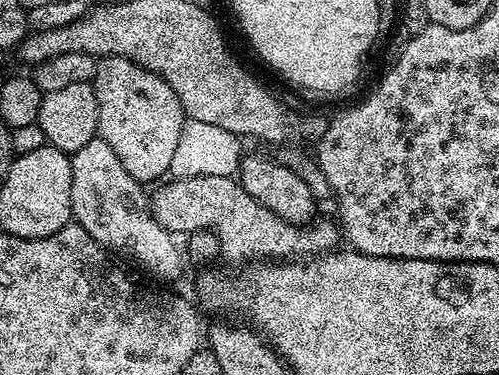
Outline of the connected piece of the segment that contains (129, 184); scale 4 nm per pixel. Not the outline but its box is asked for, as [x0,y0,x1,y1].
[70,136,182,276]

